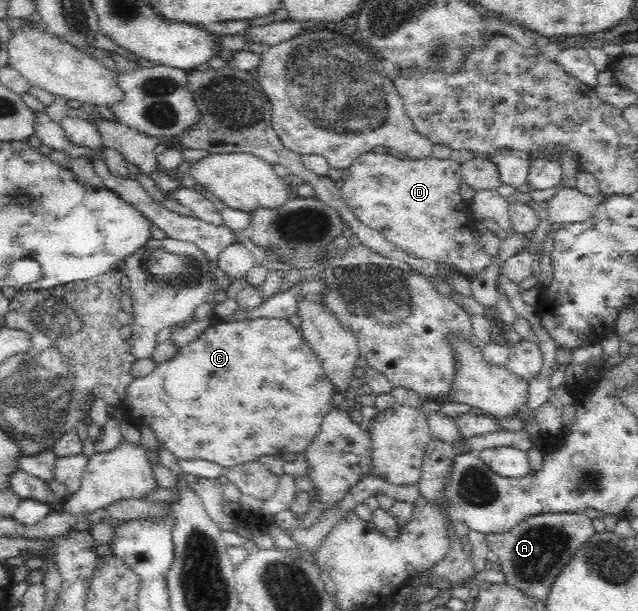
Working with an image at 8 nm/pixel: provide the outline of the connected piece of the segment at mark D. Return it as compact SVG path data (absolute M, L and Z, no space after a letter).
M365 153L358 156L348 168L349 177L341 183L343 200L356 214L357 220L380 232L409 256L409 261L425 258L435 262L447 262L461 270L464 276L478 275L493 260L481 242L471 237L475 222L471 220L469 204L459 194L462 184L461 165L453 159L435 157L412 161L398 159L387 153Z

